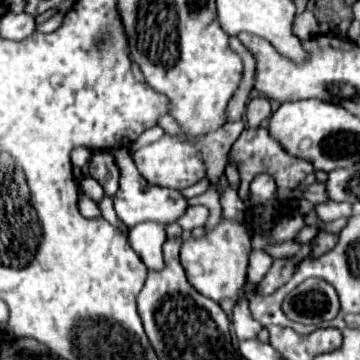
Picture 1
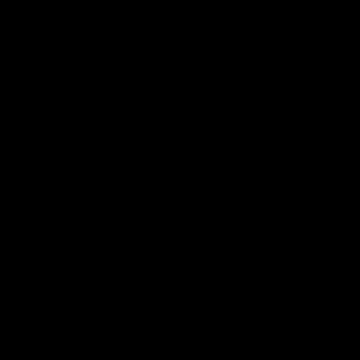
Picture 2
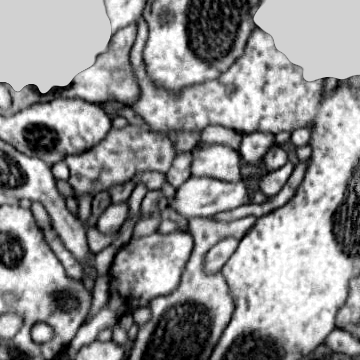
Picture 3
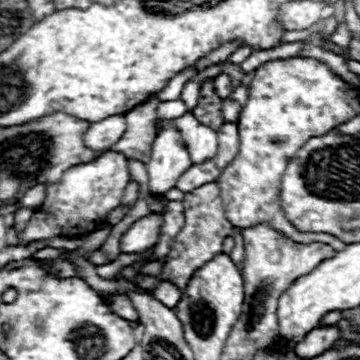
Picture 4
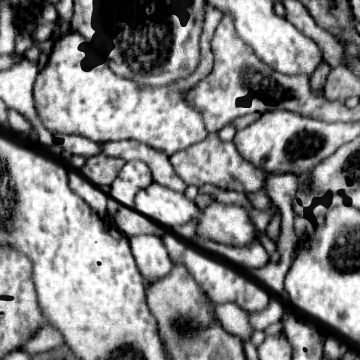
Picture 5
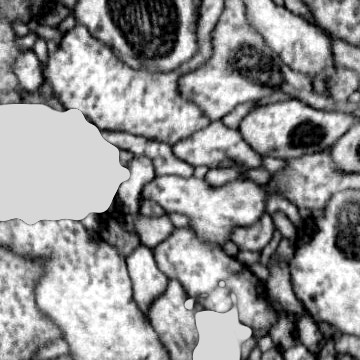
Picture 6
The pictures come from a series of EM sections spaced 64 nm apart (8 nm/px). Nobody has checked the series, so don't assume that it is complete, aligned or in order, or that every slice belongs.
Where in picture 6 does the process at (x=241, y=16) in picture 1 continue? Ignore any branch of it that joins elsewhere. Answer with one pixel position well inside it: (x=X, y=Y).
(x=301, y=45)

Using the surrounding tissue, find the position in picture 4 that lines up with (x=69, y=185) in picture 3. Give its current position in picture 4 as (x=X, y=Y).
(x=158, y=288)

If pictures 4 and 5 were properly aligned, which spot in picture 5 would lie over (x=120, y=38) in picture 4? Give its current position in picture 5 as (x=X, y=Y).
(x=54, y=253)

